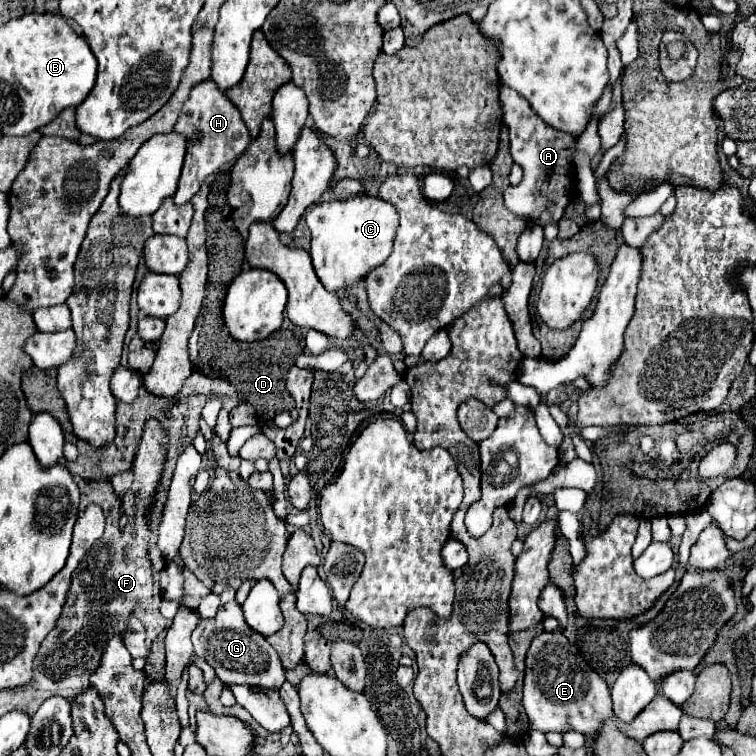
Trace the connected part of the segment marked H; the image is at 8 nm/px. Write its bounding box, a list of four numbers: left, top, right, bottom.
[175,79,251,205]

